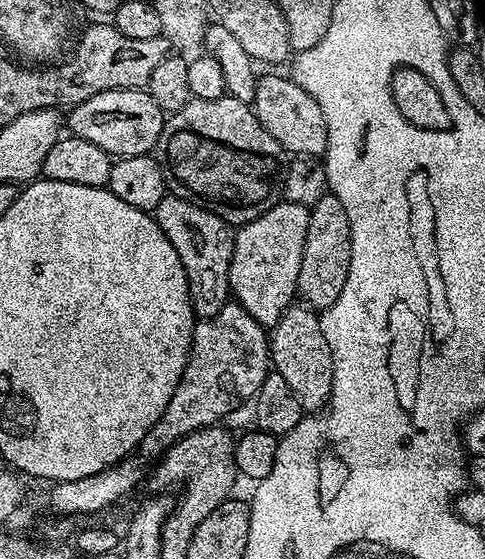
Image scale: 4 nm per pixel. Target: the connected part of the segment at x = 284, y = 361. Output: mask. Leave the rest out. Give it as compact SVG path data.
M294 305L285 311L271 329L269 353L272 370L280 373L287 385L291 385L302 412L320 412L328 404L333 391L333 362L327 337L323 337L318 312L304 305Z

